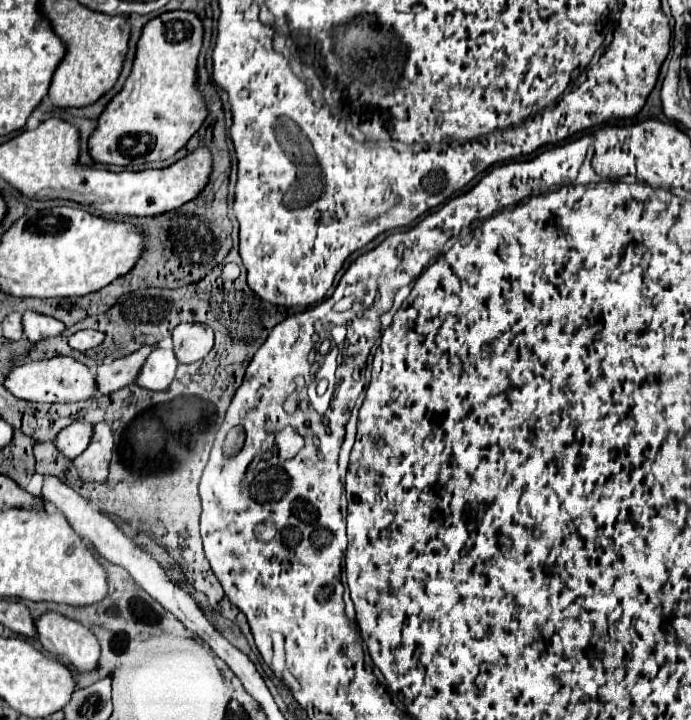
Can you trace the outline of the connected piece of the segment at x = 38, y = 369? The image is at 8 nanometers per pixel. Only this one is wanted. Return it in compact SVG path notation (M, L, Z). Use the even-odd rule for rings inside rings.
M73 357L27 361L11 371L5 385L15 397L25 401L37 401L37 403L71 403L71 401L83 401L99 395L95 373L87 365L75 361Z

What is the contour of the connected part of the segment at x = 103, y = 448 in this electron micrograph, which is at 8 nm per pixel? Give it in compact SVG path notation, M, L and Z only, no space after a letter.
M97 423L93 427L93 437L89 447L73 459L73 467L79 471L83 481L105 483L109 477L109 461L113 449L113 433L107 423Z

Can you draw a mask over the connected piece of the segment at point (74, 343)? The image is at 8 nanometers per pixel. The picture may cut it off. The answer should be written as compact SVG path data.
M83 329L69 337L69 345L77 351L87 351L87 349L99 347L103 343L103 339L105 339L105 333L101 333L97 329Z

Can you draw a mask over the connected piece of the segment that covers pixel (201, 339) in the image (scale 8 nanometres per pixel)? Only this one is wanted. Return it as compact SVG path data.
M181 323L173 329L173 345L181 363L195 363L211 351L213 329L203 323Z

